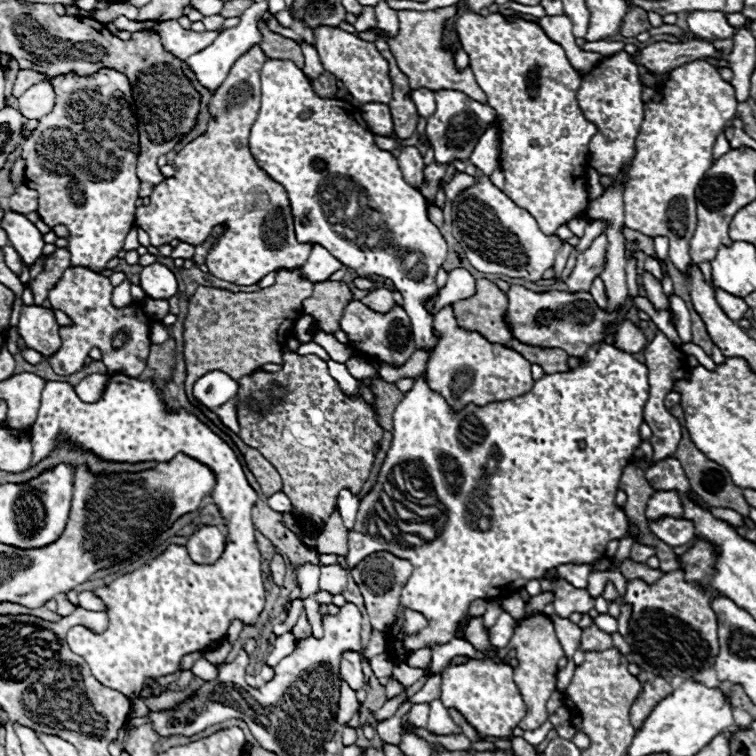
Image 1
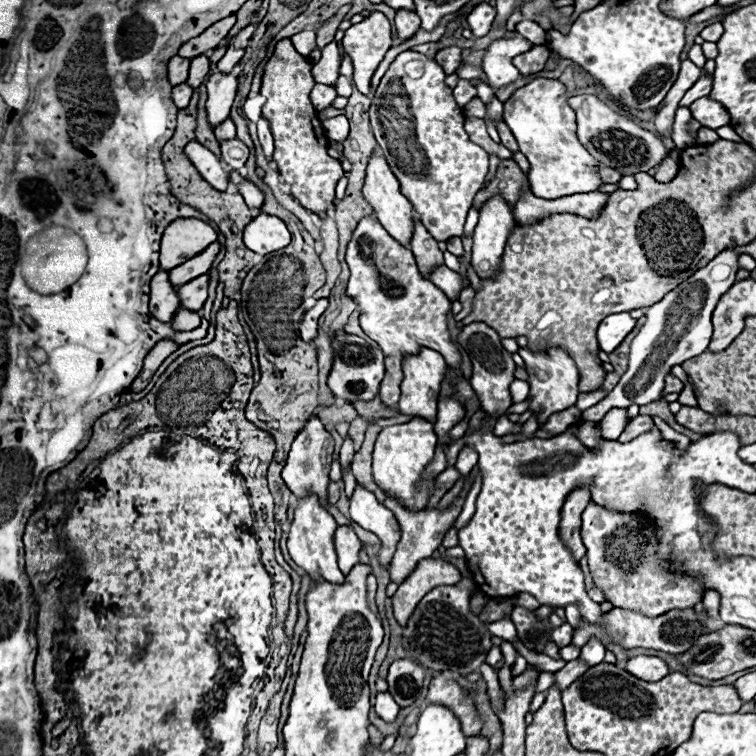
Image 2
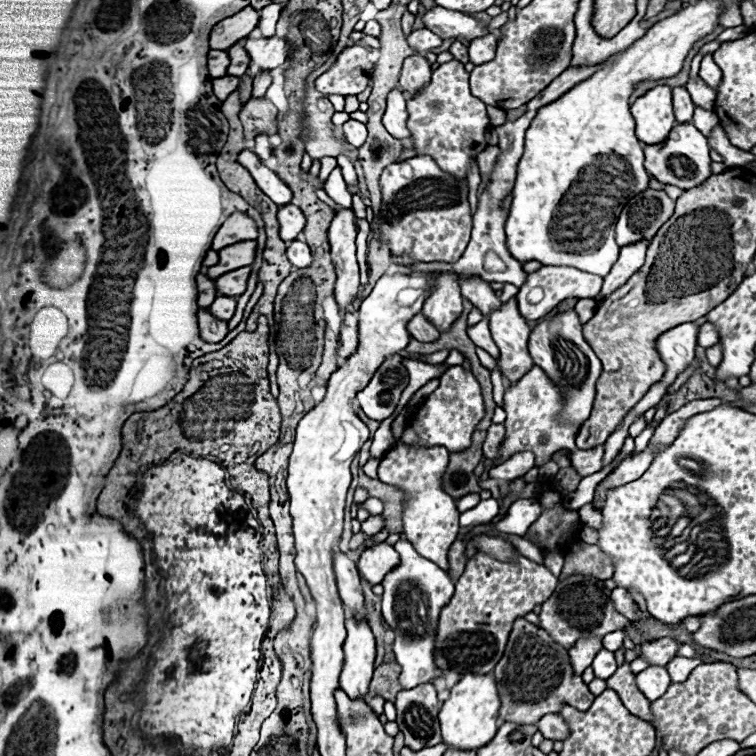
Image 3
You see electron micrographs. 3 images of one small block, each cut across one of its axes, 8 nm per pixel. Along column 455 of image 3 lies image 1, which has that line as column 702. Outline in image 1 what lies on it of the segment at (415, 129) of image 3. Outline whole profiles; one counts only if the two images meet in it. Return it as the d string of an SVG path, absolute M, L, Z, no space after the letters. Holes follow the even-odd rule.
M704 60L686 62L674 68L668 80L658 88L662 94L654 94L648 102L644 102L644 120L640 124L640 132L636 136L636 156L632 158L628 170L628 182L624 188L624 224L632 230L642 232L644 236L668 238L668 258L670 262L684 272L690 262L690 238L696 228L696 186L704 172L712 166L712 146L716 138L724 132L726 122L730 122L736 114L736 96L730 82L722 80L718 70Z

